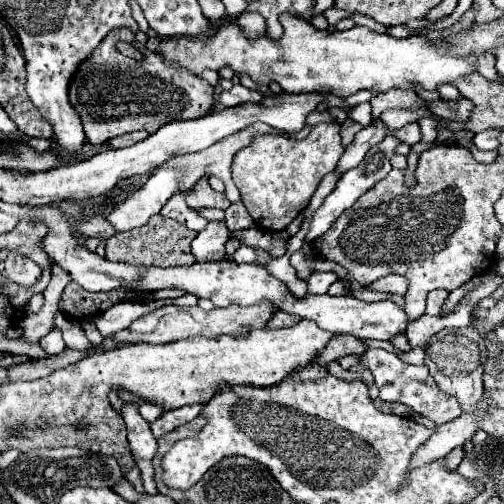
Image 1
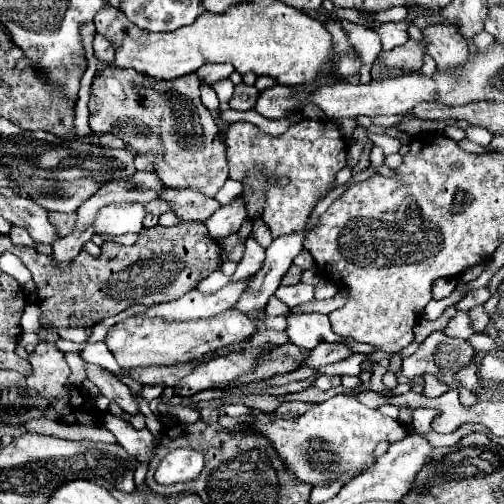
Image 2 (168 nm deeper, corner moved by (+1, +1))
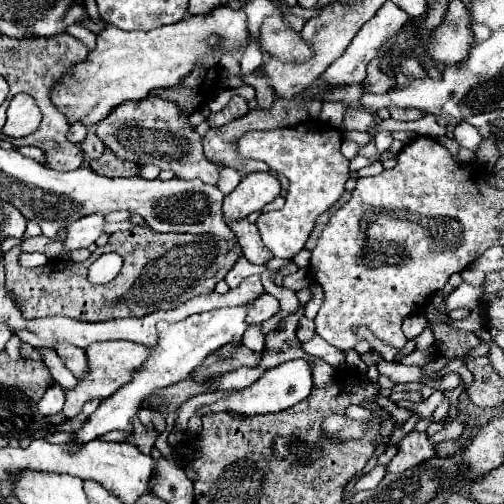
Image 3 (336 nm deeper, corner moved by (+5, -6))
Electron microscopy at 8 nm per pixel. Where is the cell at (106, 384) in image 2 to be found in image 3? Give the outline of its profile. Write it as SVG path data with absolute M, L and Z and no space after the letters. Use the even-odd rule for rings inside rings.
M58 344L58 348L54 348L54 352L64 360L66 368L76 376L76 378L84 378L88 374L88 360L82 348L74 348L72 344Z

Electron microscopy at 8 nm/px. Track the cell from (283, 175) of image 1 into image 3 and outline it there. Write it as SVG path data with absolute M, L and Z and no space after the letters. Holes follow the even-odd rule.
M320 120L302 122L298 126L292 126L292 128L276 128L276 130L266 130L266 132L248 132L248 134L244 134L238 140L240 156L244 156L244 158L258 158L258 160L266 162L274 172L284 174L290 180L290 188L288 188L288 194L286 194L286 204L280 210L276 210L276 212L260 214L260 218L256 220L260 238L262 238L264 246L274 256L286 258L286 260L296 256L304 248L308 236L312 234L316 218L320 214L324 214L342 196L344 184L350 178L350 168L348 168L348 160L340 152L340 144L342 144L340 130L336 130L330 124L320 122Z

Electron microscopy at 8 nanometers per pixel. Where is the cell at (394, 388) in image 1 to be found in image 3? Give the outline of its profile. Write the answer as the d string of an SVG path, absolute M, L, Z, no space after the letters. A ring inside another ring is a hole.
M292 360L292 362L284 362L276 368L266 370L252 386L248 386L244 390L238 390L238 392L230 394L228 398L220 398L212 404L206 404L206 406L198 408L198 414L206 416L206 414L212 414L212 412L236 412L236 414L244 414L244 416L254 416L254 414L282 412L284 408L292 408L294 404L308 398L310 390L312 390L310 364L306 360Z

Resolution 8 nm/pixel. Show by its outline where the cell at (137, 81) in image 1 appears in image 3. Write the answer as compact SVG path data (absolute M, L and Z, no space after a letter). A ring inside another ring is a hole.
M152 98L138 102L124 102L106 120L96 124L98 138L122 160L132 160L140 166L154 164L162 170L174 170L178 178L200 178L206 184L218 182L218 166L212 166L202 152L202 138L188 124L188 116L172 102Z

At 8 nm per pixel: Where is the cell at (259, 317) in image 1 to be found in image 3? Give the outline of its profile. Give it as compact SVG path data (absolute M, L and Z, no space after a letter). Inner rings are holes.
M108 340L108 342L92 344L84 352L90 358L90 376L86 376L86 380L78 380L78 384L72 390L64 388L64 396L66 396L64 414L68 418L80 414L84 402L92 400L92 398L104 400L104 398L112 396L120 386L124 386L132 378L134 368L138 368L148 358L150 348L144 348L142 344L134 344L134 342L128 342L128 340Z

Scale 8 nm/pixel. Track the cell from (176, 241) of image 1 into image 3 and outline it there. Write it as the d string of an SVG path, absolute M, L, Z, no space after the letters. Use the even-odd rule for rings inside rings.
M134 226L132 230L112 234L104 248L96 248L90 258L80 264L70 260L52 260L46 266L28 270L18 264L18 256L18 246L4 256L6 288L14 294L24 318L68 316L82 322L104 322L170 310L194 296L212 292L214 286L224 280L238 256L242 256L242 248L240 244L230 244L218 236L160 234L150 226ZM106 252L120 254L124 258L124 266L112 282L92 286L86 278L88 266Z

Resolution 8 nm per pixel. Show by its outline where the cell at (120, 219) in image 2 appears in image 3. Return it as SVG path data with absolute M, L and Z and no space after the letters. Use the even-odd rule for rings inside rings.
M102 214L84 216L78 222L72 222L70 226L66 226L66 234L62 238L64 248L68 252L78 250L78 248L88 248L104 232L104 224L106 222L104 222L104 216Z

